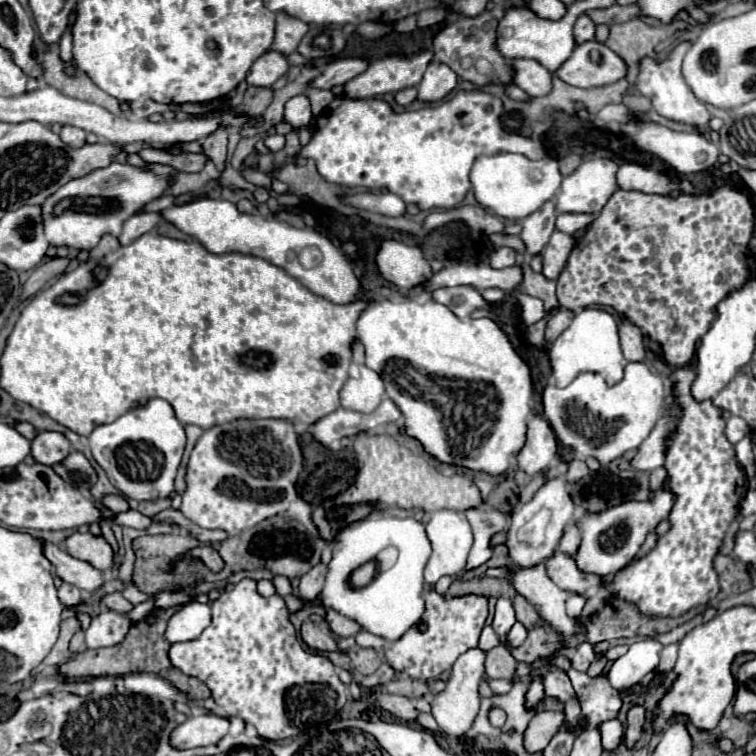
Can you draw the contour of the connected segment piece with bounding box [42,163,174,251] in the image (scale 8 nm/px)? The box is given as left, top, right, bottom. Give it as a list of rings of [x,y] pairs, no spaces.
[[[112,163],[110,167],[98,169],[88,177],[72,179],[64,187],[60,187],[54,195],[50,195],[42,205],[46,239],[50,241],[50,245],[56,247],[68,245],[88,251],[94,249],[104,233],[120,235],[122,223],[128,217],[132,217],[148,201],[158,199],[166,191],[168,177],[172,173],[174,173],[172,167],[156,163],[150,163],[146,171],[132,165]]]

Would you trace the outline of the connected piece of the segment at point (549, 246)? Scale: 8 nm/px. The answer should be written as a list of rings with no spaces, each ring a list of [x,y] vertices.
[[[554,231],[550,237],[550,243],[546,243],[544,251],[542,251],[542,259],[544,259],[544,269],[542,275],[546,279],[558,279],[558,275],[562,273],[562,267],[566,267],[566,259],[570,257],[570,251],[574,249],[574,237]]]

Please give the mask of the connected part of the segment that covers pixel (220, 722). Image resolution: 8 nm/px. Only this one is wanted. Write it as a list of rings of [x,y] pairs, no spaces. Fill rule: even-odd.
[[[206,713],[200,717],[190,717],[180,727],[176,727],[170,741],[178,749],[214,745],[228,733],[228,729],[230,729],[230,721],[226,717]]]

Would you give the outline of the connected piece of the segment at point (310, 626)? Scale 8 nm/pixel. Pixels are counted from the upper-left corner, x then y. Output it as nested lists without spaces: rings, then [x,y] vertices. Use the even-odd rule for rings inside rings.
[[[306,621],[302,625],[302,639],[310,649],[316,651],[338,651],[338,643],[332,637],[326,624]]]

